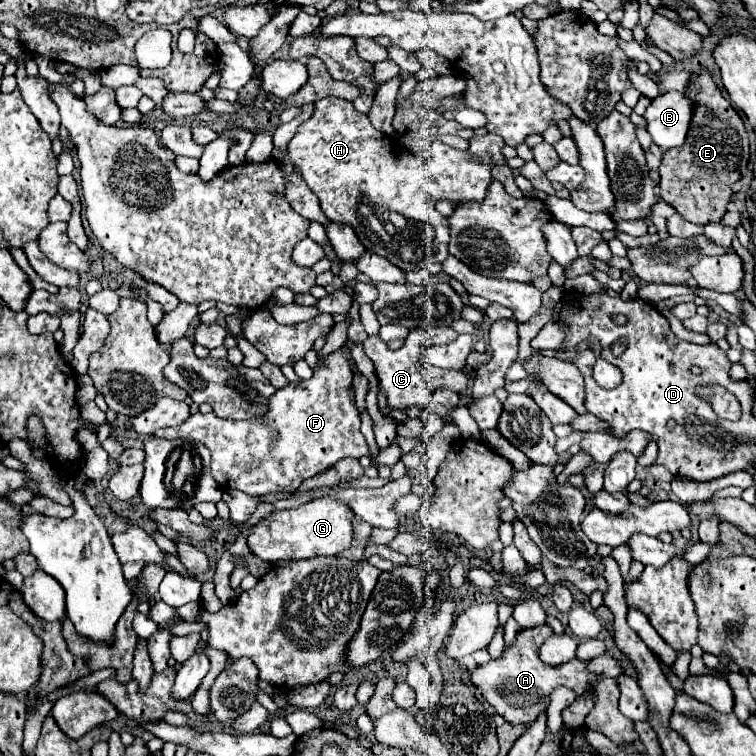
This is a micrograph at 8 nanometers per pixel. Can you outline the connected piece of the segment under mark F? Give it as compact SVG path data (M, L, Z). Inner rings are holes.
M336 350L334 354L326 356L314 368L314 376L310 380L300 380L298 384L290 382L288 386L280 388L270 398L268 416L262 420L224 420L218 418L214 412L210 414L192 414L182 426L176 428L160 428L154 432L156 438L182 438L188 436L192 440L202 442L212 452L212 476L224 488L236 488L246 494L276 494L276 492L294 492L302 480L316 476L318 472L334 466L340 458L352 456L368 456L368 444L360 432L360 410L354 400L354 386L352 386L352 370L348 362L348 350Z

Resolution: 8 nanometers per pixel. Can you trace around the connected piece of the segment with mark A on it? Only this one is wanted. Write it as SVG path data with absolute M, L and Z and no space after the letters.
M548 624L542 626L534 626L534 628L526 628L518 634L516 642L504 650L504 656L500 660L490 660L486 666L478 666L470 670L472 682L480 688L482 696L494 706L494 710L506 718L512 724L534 724L536 718L540 714L546 712L548 704L550 704L550 694L554 688L558 686L566 686L570 690L576 692L576 696L586 696L592 694L594 700L594 708L588 712L586 716L586 728L588 730L596 730L602 732L604 736L608 736L614 744L620 742L636 742L638 740L638 732L634 730L634 722L630 718L626 718L620 710L618 710L618 698L620 698L620 684L616 678L602 678L596 676L594 672L588 670L588 662L580 660L580 658L572 658L566 664L560 666L548 666L546 662L540 660L538 650L544 644L546 638L550 638L554 632Z

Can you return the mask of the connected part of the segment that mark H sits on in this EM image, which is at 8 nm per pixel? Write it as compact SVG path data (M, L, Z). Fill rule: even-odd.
M326 96L314 104L314 114L298 130L296 138L288 144L290 160L302 170L308 188L320 198L322 212L338 224L348 224L358 234L360 242L370 252L378 252L402 270L422 270L430 264L440 264L448 256L450 224L436 210L438 200L450 200L454 204L482 202L492 182L492 168L506 166L508 158L502 154L504 138L488 132L486 136L472 136L466 150L452 148L444 142L434 142L426 152L410 152L396 144L390 136L378 132L366 114L358 112L352 102L336 96ZM402 244L414 248L410 258L400 252Z

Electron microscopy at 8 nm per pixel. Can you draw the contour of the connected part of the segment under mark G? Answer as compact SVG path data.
M322 496L306 502L294 510L276 510L262 520L248 536L248 548L264 562L276 560L302 560L314 556L334 556L352 546L354 520L358 516L340 500Z

